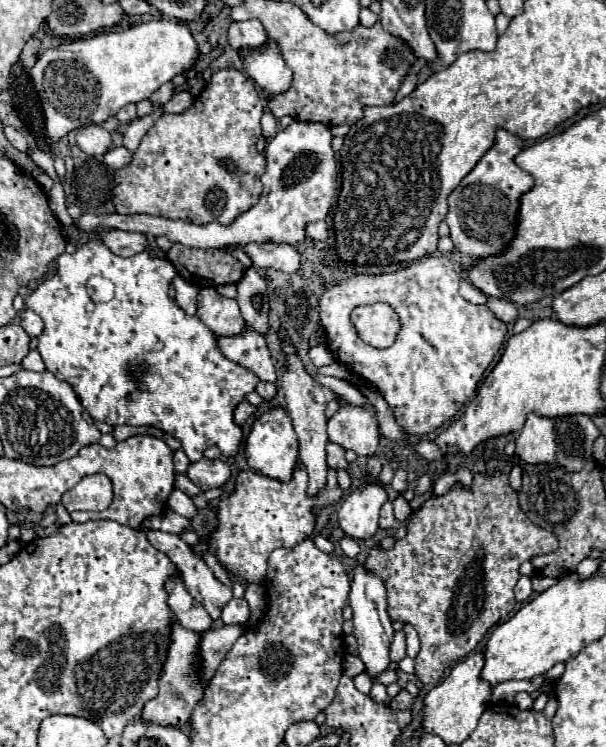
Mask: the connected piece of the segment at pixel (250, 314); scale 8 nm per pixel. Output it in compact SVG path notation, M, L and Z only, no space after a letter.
M248 268L244 278L238 282L236 302L244 320L250 328L262 336L268 334L268 302L266 302L266 280L254 270Z

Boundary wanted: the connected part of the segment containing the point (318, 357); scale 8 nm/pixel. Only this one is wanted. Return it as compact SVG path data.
M324 344L311 348L309 350L309 356L317 368L329 365L334 361L332 353Z

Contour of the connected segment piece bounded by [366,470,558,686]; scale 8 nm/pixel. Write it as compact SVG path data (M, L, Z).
M494 470L492 474L474 474L474 480L472 480L472 486L470 486L470 488L462 486L460 482L456 482L446 494L434 496L432 500L426 500L418 510L414 510L414 514L410 516L406 528L408 528L406 538L398 540L398 542L394 544L394 548L384 550L384 548L380 548L380 546L372 546L372 548L370 548L370 554L368 554L368 558L366 558L366 568L370 568L372 572L378 572L378 576L382 576L382 580L386 582L386 590L388 590L388 616L390 616L390 620L392 620L392 622L402 622L402 624L412 624L412 626L416 628L418 638L420 638L420 642L422 642L422 648L420 648L420 652L418 652L418 656L416 656L416 672L414 672L414 674L416 674L416 678L418 678L422 684L432 684L432 686L434 686L434 684L440 682L440 678L446 674L448 668L452 668L462 656L466 658L466 656L482 642L482 638L486 636L486 632L488 632L492 626L496 626L500 620L504 620L504 618L514 610L514 606L516 606L514 586L516 586L516 582L518 582L518 578L520 578L520 564L526 562L526 560L532 560L534 556L542 556L542 554L554 552L554 550L558 548L558 540L556 540L554 534L546 532L544 528L532 524L532 522L526 518L526 514L524 514L524 512L520 510L520 506L518 506L518 494L516 494L514 488L510 486L508 476L504 476L504 474L498 472L498 470Z

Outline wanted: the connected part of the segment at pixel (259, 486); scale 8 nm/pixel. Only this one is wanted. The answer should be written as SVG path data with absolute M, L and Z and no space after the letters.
M302 464L296 466L294 476L288 484L262 476L254 470L240 472L236 478L236 490L220 502L220 526L210 544L210 550L220 560L220 564L224 564L234 576L240 576L246 582L262 582L266 578L266 562L270 552L282 546L292 548L308 538L316 524L312 508L332 504L342 496L342 490L336 484L334 470L328 472L328 484L318 498L310 498L306 494L306 486L308 476Z

